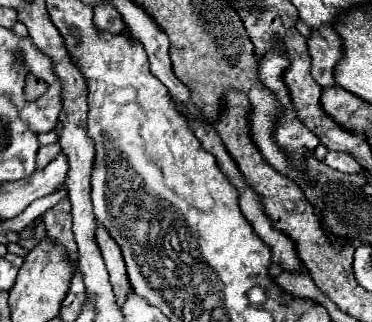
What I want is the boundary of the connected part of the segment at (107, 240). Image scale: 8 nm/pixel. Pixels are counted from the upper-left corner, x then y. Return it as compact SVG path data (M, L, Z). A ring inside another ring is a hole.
M98 225L96 241L98 241L98 245L100 245L104 263L106 263L108 273L110 273L110 283L112 283L112 287L114 287L116 303L122 305L122 301L126 301L126 295L128 295L128 291L130 291L130 281L128 281L128 277L126 277L126 265L124 265L124 259L122 259L120 247L112 241L110 233L102 229L102 225Z

